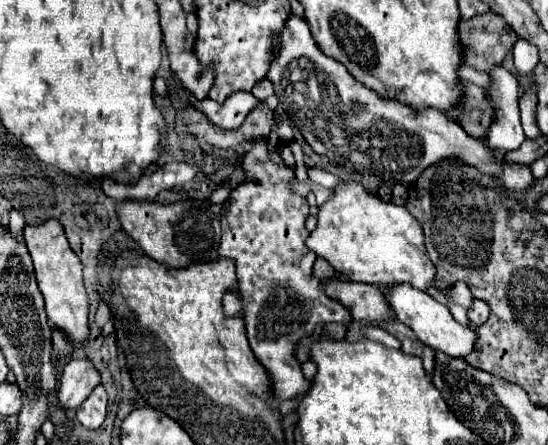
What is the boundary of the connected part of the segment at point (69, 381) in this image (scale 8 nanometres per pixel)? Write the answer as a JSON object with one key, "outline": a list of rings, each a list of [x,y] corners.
{"outline":[[[73,358],[65,364],[59,386],[59,402],[67,410],[75,410],[89,392],[101,382],[101,374],[95,370],[89,358]]]}

